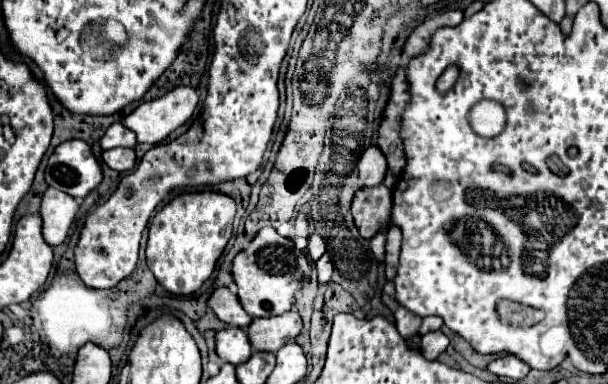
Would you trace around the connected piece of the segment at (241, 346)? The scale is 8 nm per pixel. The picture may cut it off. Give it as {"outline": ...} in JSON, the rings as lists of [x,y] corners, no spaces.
{"outline":[[[223,328],[215,334],[215,352],[229,364],[243,364],[251,356],[247,334],[241,328]]]}

